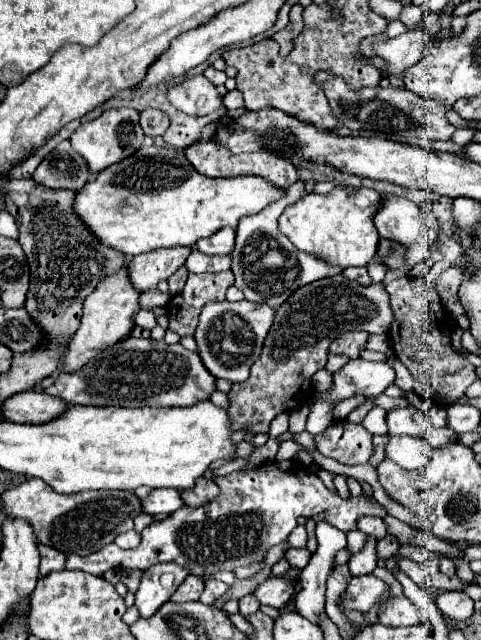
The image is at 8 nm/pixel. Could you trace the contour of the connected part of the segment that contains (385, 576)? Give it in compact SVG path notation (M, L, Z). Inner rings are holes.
M376 567L372 572L376 577L387 582L390 586L391 594L390 597L405 597L403 594L397 594L397 583L396 578L387 570L385 567Z

